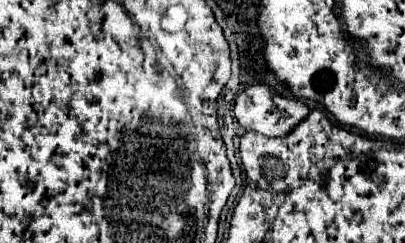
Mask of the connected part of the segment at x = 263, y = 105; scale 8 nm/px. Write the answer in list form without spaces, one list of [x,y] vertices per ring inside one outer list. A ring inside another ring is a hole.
[[[253,85],[237,97],[233,113],[235,113],[235,119],[239,121],[239,125],[249,131],[257,131],[265,137],[285,137],[309,115],[309,107],[303,101],[279,97],[267,85]]]

